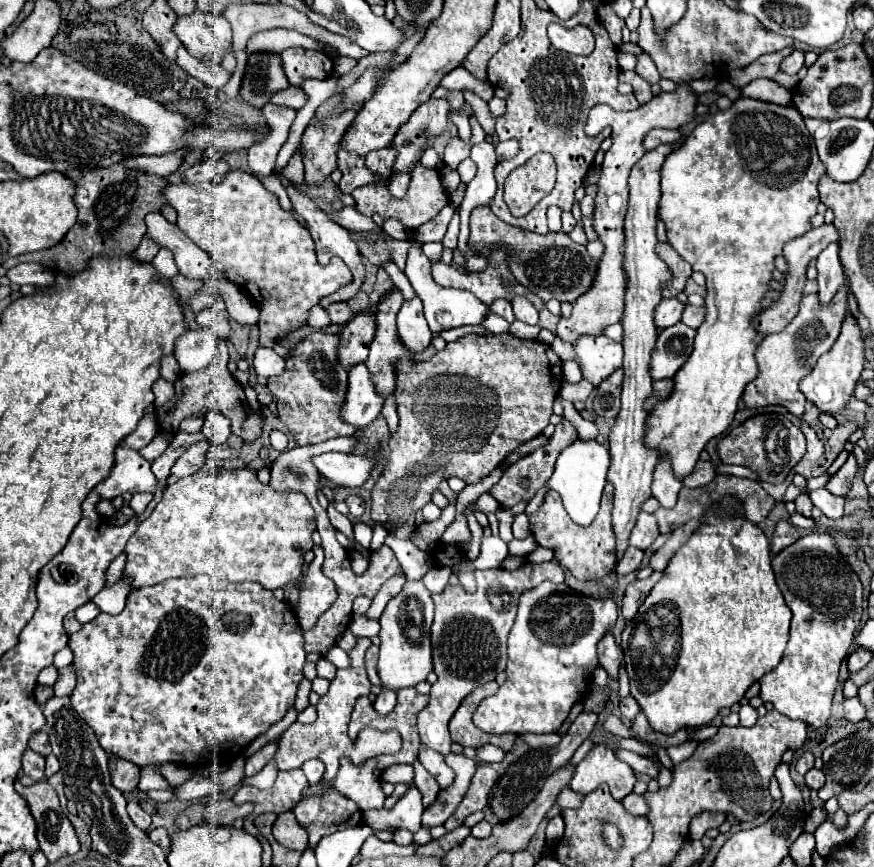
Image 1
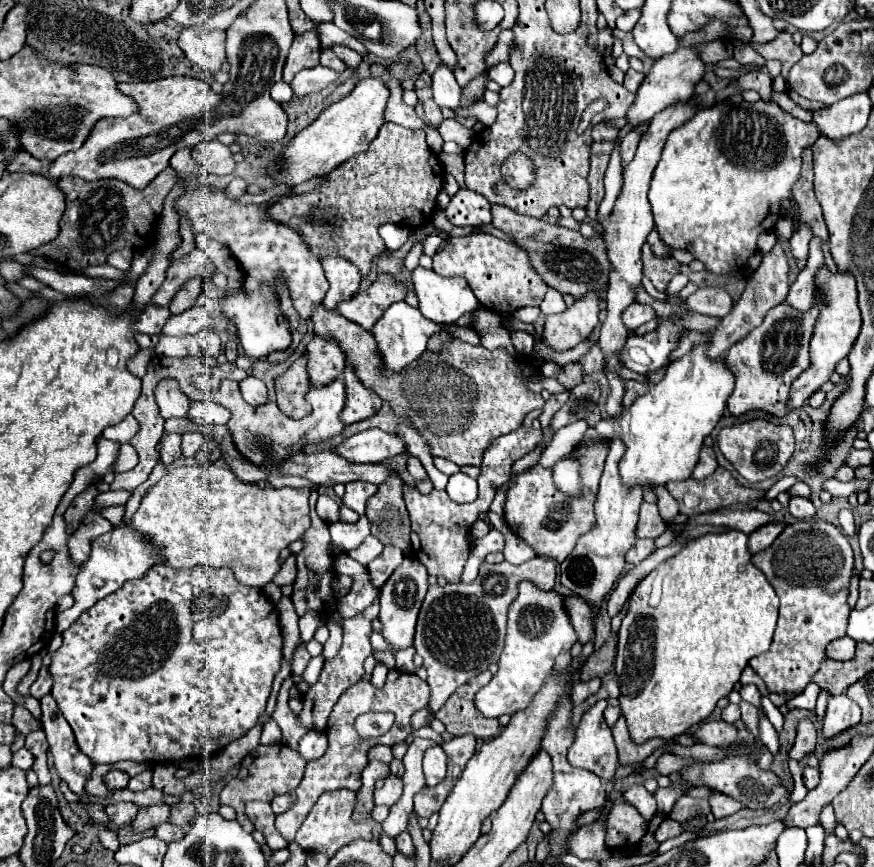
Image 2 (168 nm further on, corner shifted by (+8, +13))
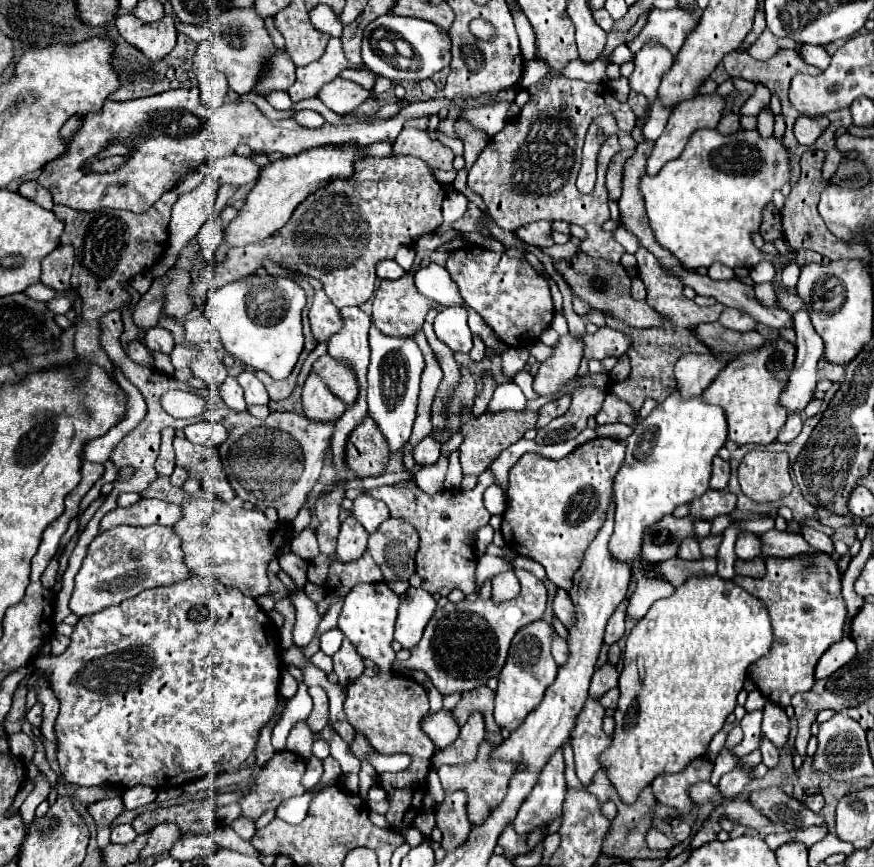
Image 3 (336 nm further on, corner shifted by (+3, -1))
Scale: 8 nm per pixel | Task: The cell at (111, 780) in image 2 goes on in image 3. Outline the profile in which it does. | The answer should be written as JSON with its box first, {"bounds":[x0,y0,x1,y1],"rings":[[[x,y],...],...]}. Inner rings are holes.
{"bounds":[89,796,123,848],"rings":[[[119,796],[115,798],[105,798],[105,800],[99,800],[99,802],[93,802],[89,806],[89,814],[93,816],[93,820],[97,822],[97,844],[99,848],[105,848],[111,844],[111,828],[109,824],[121,814],[123,810],[123,800]]]}

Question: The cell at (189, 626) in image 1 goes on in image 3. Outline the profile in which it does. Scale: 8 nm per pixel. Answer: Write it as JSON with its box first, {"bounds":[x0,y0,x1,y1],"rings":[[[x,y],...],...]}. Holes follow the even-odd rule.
{"bounds":[33,578,281,788],"rings":[[[187,578],[183,582],[171,586],[159,586],[151,590],[143,590],[135,598],[121,602],[119,606],[101,610],[93,616],[81,618],[73,626],[69,648],[59,654],[45,654],[33,660],[33,668],[49,678],[49,688],[61,702],[61,712],[55,722],[57,730],[57,760],[61,764],[61,772],[67,782],[79,786],[99,786],[99,784],[115,784],[123,788],[131,788],[137,784],[151,788],[179,788],[187,782],[199,780],[209,772],[231,772],[237,770],[249,754],[255,750],[257,734],[263,724],[267,724],[277,710],[279,696],[279,680],[281,680],[281,652],[279,652],[279,630],[271,622],[271,618],[257,606],[257,602],[249,596],[243,596],[239,590],[225,586],[217,580],[209,578]]]}

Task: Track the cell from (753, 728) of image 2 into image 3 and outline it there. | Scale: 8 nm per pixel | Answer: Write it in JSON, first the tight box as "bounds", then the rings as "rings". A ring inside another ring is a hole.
{"bounds":[759,738,779,768],"rings":[[[761,738],[761,746],[759,746],[759,750],[761,750],[761,756],[763,756],[763,764],[767,766],[767,768],[773,768],[773,766],[777,766],[777,760],[779,760],[779,750],[769,742],[769,738]]]}

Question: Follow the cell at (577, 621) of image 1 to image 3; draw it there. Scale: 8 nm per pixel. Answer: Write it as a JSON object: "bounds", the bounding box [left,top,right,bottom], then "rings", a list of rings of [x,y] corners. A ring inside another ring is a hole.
{"bounds":[493,620,559,732],"rings":[[[535,620],[529,626],[523,626],[515,634],[509,648],[507,662],[499,674],[499,688],[497,688],[495,710],[493,710],[493,716],[499,728],[507,728],[509,732],[519,728],[527,718],[527,714],[539,706],[549,684],[553,684],[559,670],[559,666],[551,656],[553,634],[555,634],[553,626],[545,620]]]}

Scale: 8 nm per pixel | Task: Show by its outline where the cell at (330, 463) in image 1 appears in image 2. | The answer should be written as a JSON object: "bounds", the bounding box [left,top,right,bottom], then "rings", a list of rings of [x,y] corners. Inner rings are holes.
{"bounds":[334,428,406,462],"rings":[[[372,428],[348,438],[338,448],[334,448],[334,452],[350,462],[384,462],[386,458],[406,452],[406,444],[398,434]]]}

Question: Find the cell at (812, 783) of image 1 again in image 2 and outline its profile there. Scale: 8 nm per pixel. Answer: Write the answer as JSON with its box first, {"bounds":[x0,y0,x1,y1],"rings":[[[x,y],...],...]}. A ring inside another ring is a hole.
{"bounds":[804,768,820,790],"rings":[[[804,768],[804,786],[808,788],[808,790],[812,790],[812,788],[816,788],[816,784],[820,782],[820,772],[818,772],[818,768]]]}

